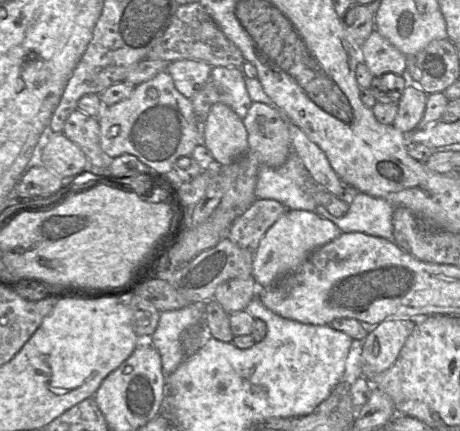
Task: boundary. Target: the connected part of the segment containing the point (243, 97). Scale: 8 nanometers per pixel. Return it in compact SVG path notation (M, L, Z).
M212 67L204 86L191 98L196 120L202 128L216 103L229 106L241 119L245 117L252 103L245 81L239 67Z

